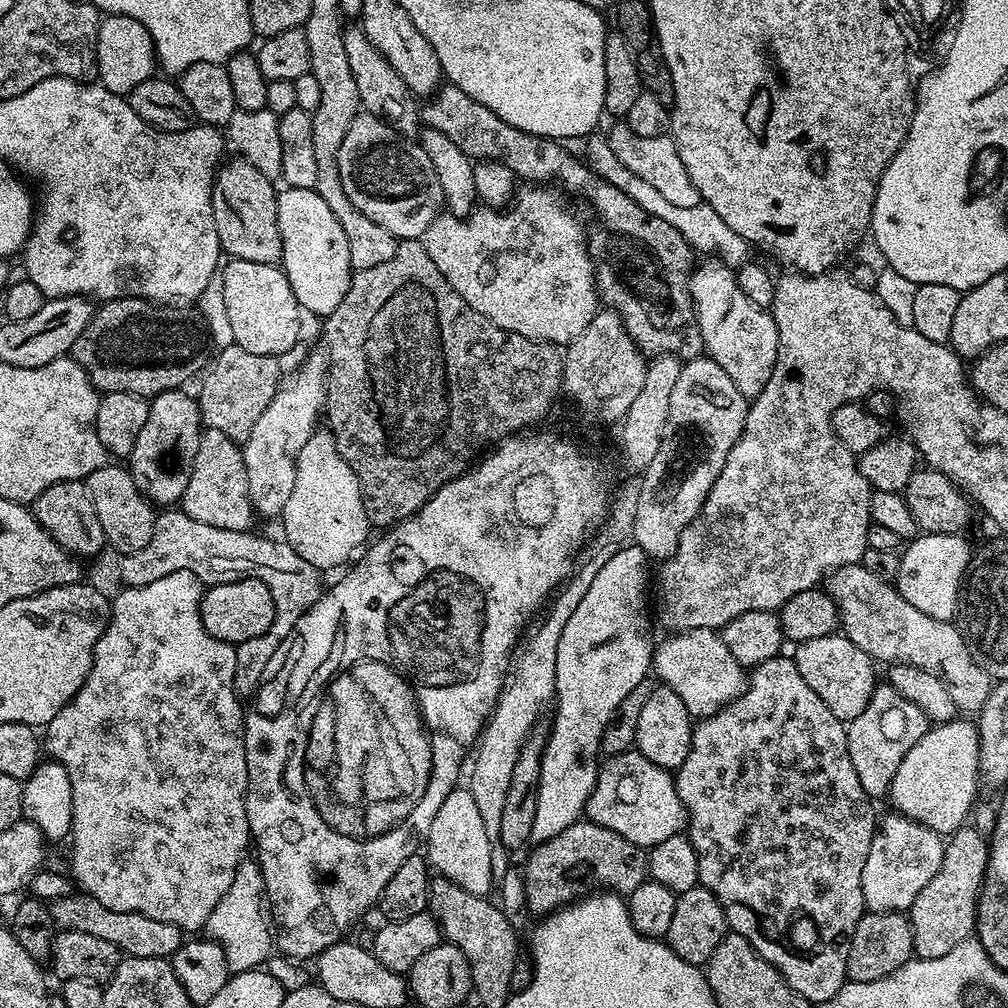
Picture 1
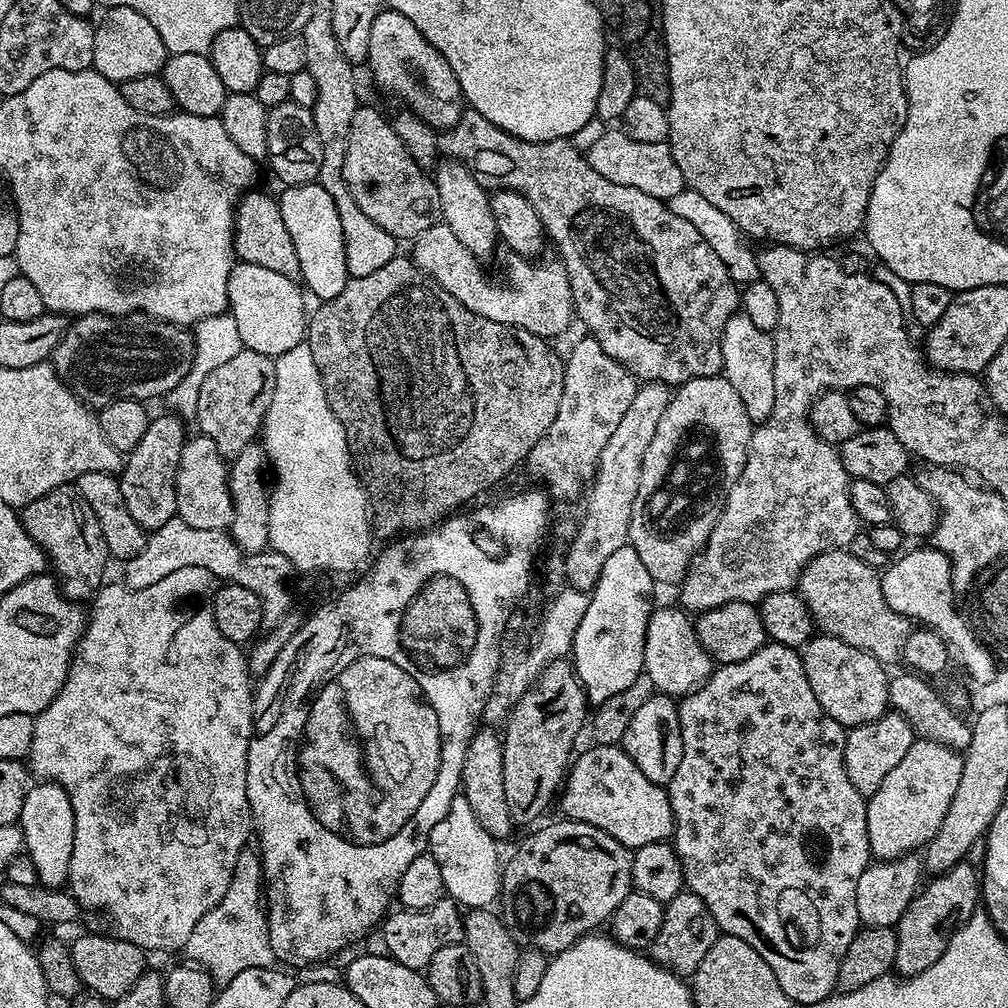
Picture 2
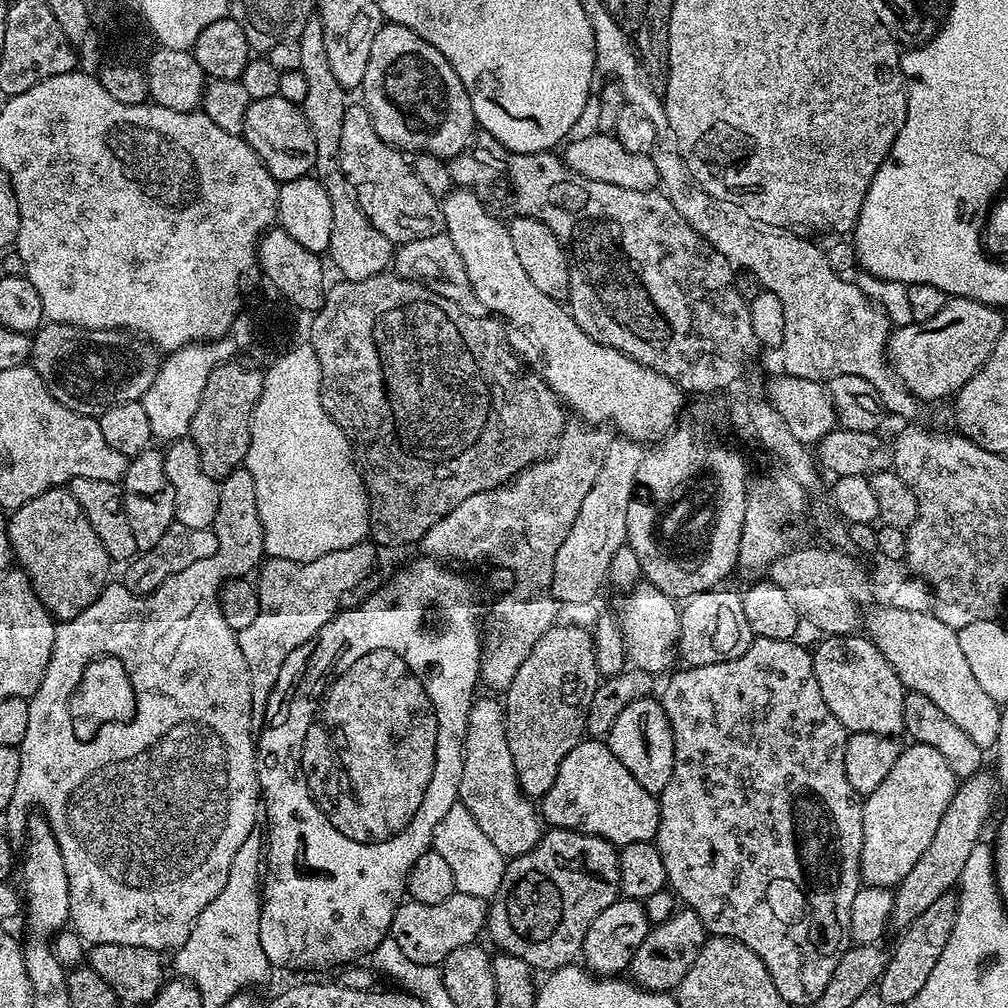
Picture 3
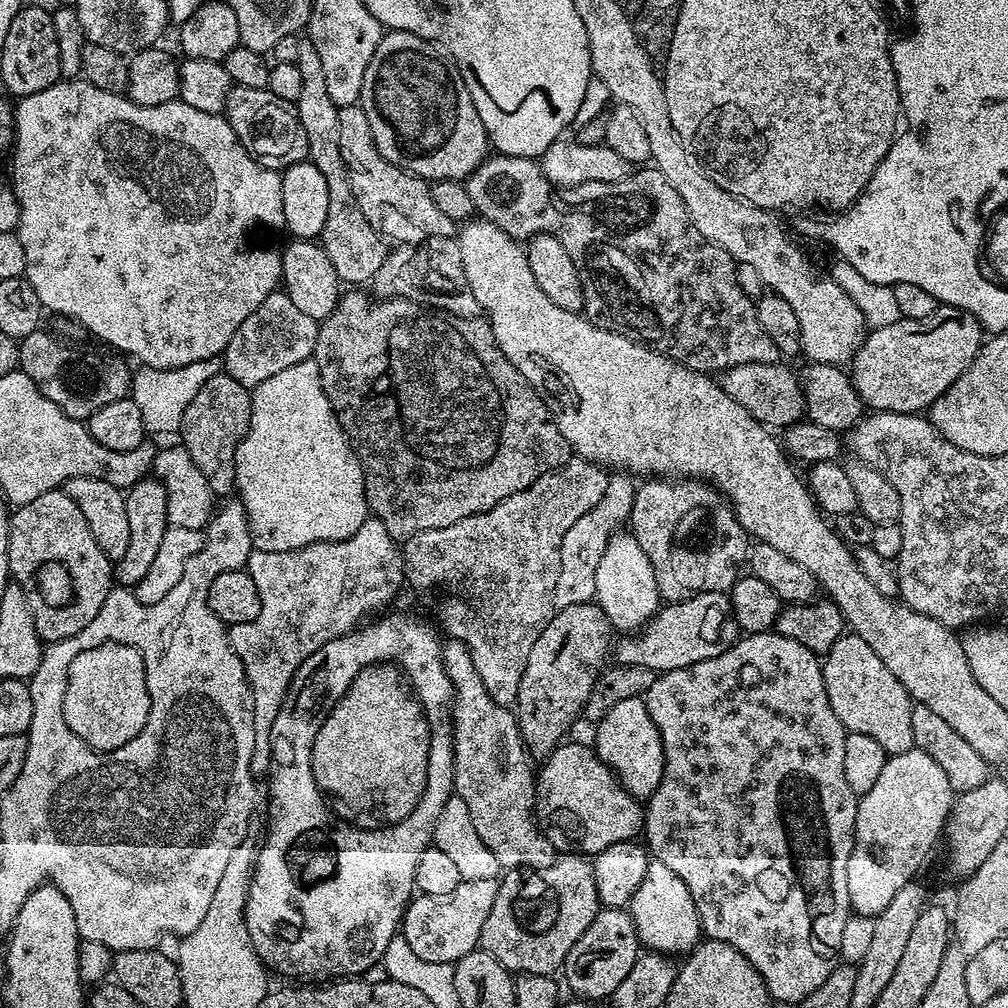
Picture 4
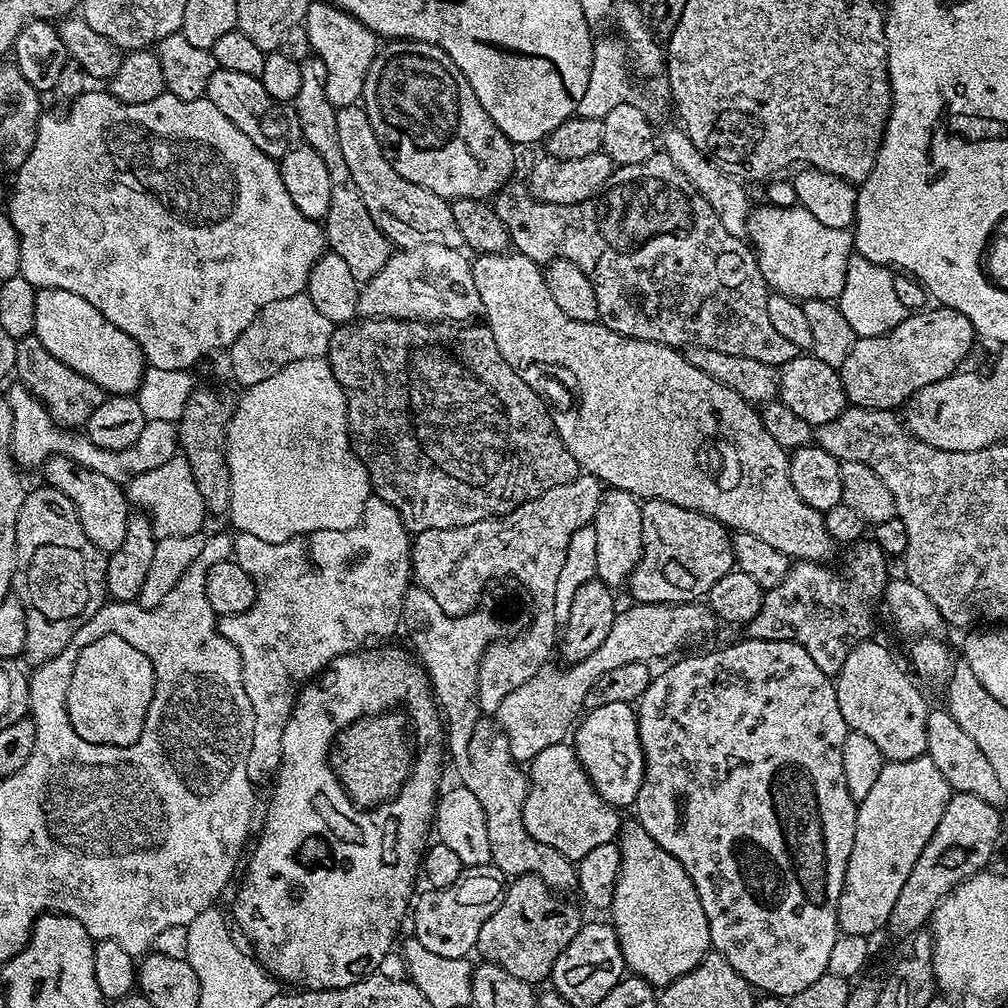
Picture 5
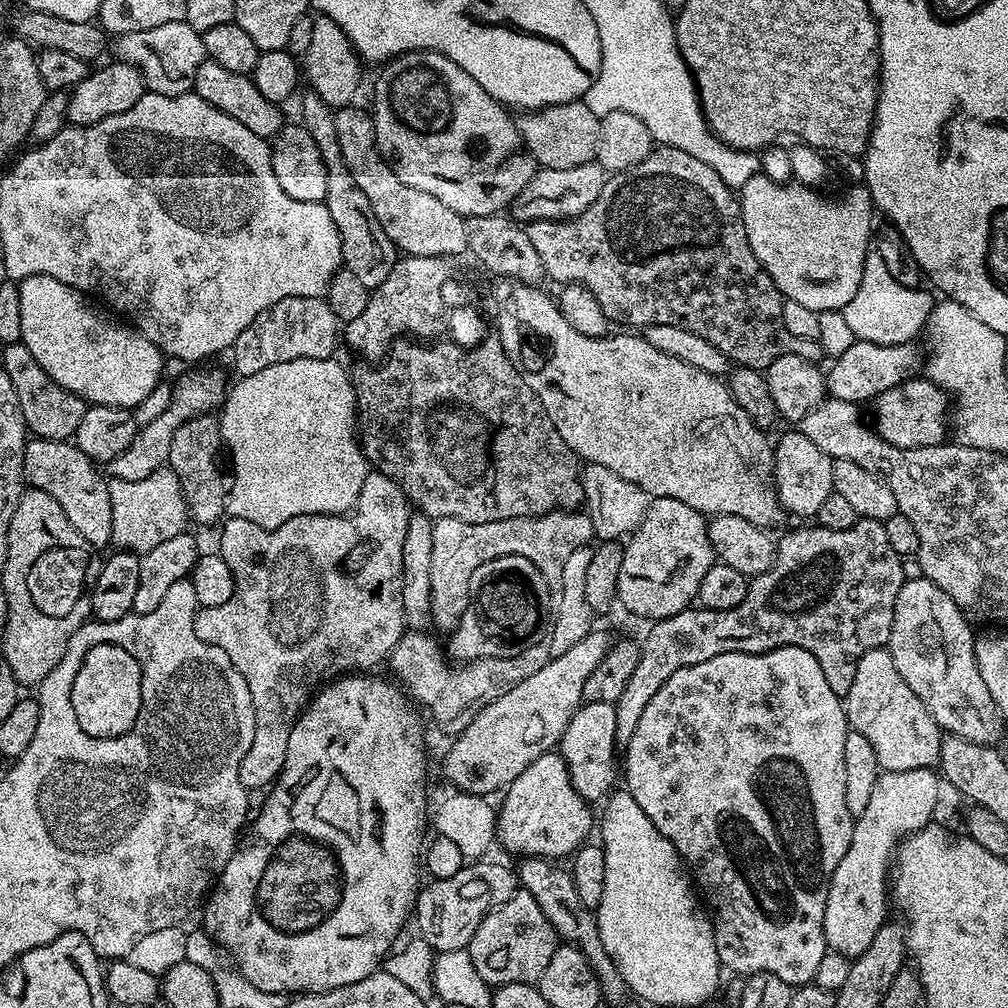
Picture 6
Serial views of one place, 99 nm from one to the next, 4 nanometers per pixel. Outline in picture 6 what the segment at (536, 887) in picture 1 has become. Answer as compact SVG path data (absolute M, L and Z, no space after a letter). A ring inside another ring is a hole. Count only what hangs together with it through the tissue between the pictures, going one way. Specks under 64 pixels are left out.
M517 890L510 902L502 902L502 906L482 918L478 930L474 930L474 938L470 938L467 950L479 977L491 986L499 986L536 984L550 958L554 958L556 947L556 931L546 914L542 914L542 906L534 902L529 892Z

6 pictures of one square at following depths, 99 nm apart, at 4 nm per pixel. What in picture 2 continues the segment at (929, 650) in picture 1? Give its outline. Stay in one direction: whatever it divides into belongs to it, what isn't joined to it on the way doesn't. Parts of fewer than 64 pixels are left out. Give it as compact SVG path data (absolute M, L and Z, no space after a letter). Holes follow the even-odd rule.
M831 548L818 554L800 571L798 595L812 612L813 625L823 635L833 636L891 666L901 659L908 635L914 631L911 619L894 610L882 595L881 573L854 558L851 550Z

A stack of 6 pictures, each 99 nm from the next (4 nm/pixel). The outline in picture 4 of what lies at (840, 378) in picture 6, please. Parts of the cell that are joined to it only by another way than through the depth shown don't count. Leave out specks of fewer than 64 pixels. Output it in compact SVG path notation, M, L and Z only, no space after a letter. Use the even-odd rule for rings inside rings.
M940 306L934 314L930 314L930 318L901 318L890 326L873 328L865 335L862 346L850 361L852 385L858 390L865 409L874 412L923 413L932 407L939 396L946 394L946 390L950 390L957 378L972 365L985 339L986 333L974 314L961 308Z

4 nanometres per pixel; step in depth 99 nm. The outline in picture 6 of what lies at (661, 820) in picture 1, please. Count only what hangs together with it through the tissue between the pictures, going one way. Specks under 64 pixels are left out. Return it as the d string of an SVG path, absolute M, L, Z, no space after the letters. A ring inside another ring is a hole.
M559 751L543 752L514 782L510 782L507 788L503 789L502 797L504 801L498 804L496 813L496 839L499 847L504 847L506 851L513 852L516 858L560 858L556 856L571 857L581 844L589 839L588 836L594 832L594 812L590 809L589 801L584 800L574 790L570 782L568 767Z

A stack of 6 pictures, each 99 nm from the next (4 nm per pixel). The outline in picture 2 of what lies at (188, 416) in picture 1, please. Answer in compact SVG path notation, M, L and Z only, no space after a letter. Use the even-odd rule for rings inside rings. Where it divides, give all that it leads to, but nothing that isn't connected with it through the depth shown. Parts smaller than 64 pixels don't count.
M175 414L149 419L142 442L127 453L124 466L118 473L122 498L130 518L145 530L166 526L176 516L176 467L186 439L185 421Z

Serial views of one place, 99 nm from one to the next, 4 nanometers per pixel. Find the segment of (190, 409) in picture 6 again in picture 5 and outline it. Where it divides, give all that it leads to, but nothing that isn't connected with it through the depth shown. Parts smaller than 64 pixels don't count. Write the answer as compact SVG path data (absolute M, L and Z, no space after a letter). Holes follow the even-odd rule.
M22 386L15 387L7 389L6 395L14 418L12 458L21 469L39 469L48 457L65 456L78 466L92 470L94 474L103 474L105 478L110 478L110 482L126 486L134 478L138 478L138 474L146 474L178 455L178 428L175 423L147 422L142 434L138 434L138 442L134 442L134 446L126 446L126 450L102 450L102 446L94 446L94 442L90 442L87 435L57 426L38 400Z

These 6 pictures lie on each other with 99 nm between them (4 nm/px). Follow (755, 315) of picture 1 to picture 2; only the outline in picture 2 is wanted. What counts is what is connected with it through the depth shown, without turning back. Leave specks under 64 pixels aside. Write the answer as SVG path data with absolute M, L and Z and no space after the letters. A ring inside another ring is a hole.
M737 314L729 318L720 339L720 353L724 370L722 375L738 390L738 398L742 398L742 406L746 406L746 414L753 422L767 418L774 410L774 350L775 339L769 333L758 330L750 318Z

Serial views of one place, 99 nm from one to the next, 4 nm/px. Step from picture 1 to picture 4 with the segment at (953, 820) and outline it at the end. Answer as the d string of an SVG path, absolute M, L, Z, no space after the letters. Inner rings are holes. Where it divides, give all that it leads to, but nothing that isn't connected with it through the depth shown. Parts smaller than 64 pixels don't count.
M913 746L902 754L889 756L886 766L882 766L878 782L859 797L856 806L856 845L850 854L850 866L846 866L846 886L855 915L875 918L893 901L898 890L917 879L916 871L931 854L936 839L941 839L953 799L954 793L950 782L946 782L946 773L934 758L930 758L930 754Z

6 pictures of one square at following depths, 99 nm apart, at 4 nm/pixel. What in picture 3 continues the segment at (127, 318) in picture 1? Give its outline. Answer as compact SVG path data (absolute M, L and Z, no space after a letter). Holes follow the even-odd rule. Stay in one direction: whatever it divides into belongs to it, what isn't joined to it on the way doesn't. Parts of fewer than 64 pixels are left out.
M45 322L32 336L30 366L36 371L38 378L42 378L46 390L50 390L52 397L62 406L66 406L66 410L99 418L110 406L131 400L142 400L160 368L162 360L156 355L158 355L157 349L147 340L133 338L124 330L114 328L92 330L69 324Z

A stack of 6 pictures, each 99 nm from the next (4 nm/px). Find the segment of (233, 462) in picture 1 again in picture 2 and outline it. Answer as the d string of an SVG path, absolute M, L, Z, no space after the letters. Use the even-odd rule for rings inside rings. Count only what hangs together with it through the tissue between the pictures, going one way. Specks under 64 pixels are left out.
M189 435L176 467L176 516L198 530L224 530L232 522L232 495L228 489L229 465L210 438Z

